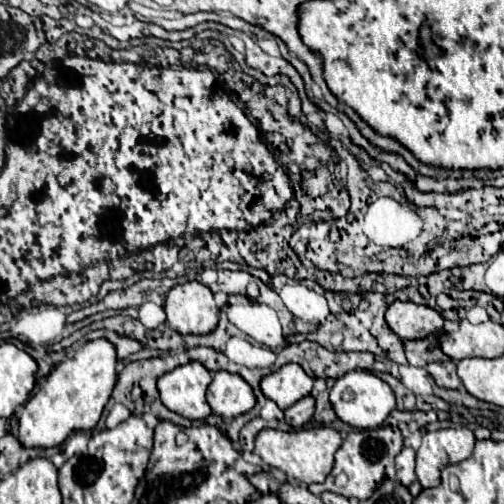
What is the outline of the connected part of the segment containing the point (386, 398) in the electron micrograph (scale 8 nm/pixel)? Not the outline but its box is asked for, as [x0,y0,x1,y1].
[329,369,395,429]

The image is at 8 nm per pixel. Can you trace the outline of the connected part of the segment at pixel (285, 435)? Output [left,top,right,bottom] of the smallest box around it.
[255,427,343,485]

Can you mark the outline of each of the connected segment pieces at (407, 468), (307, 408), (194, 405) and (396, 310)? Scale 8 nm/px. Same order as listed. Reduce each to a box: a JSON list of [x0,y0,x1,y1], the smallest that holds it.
[[395,447,415,485],[285,395,315,427],[157,361,213,419],[385,299,445,341]]

